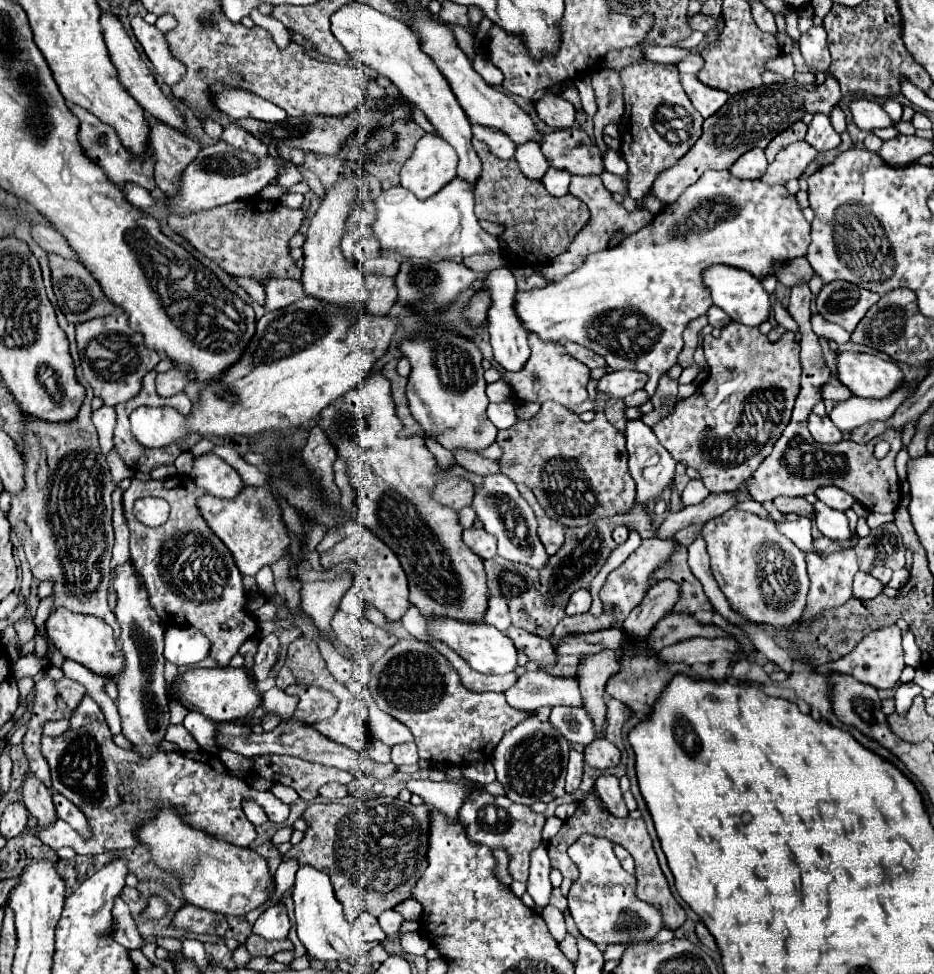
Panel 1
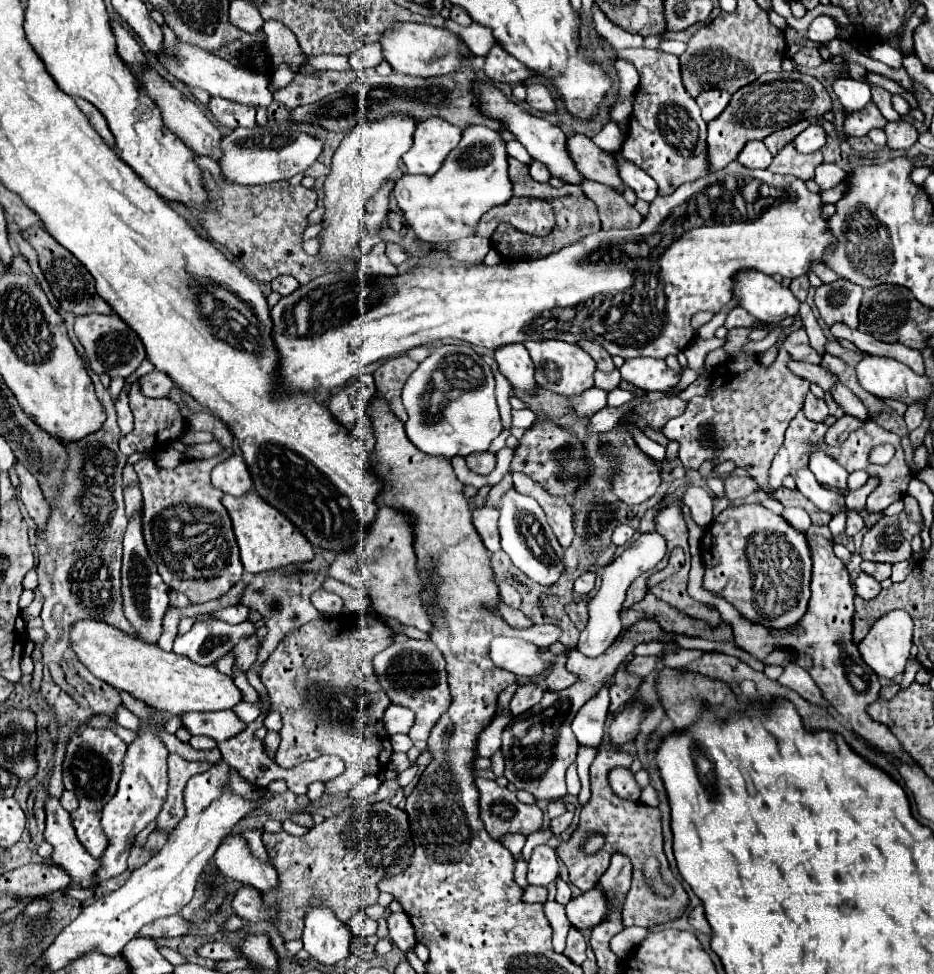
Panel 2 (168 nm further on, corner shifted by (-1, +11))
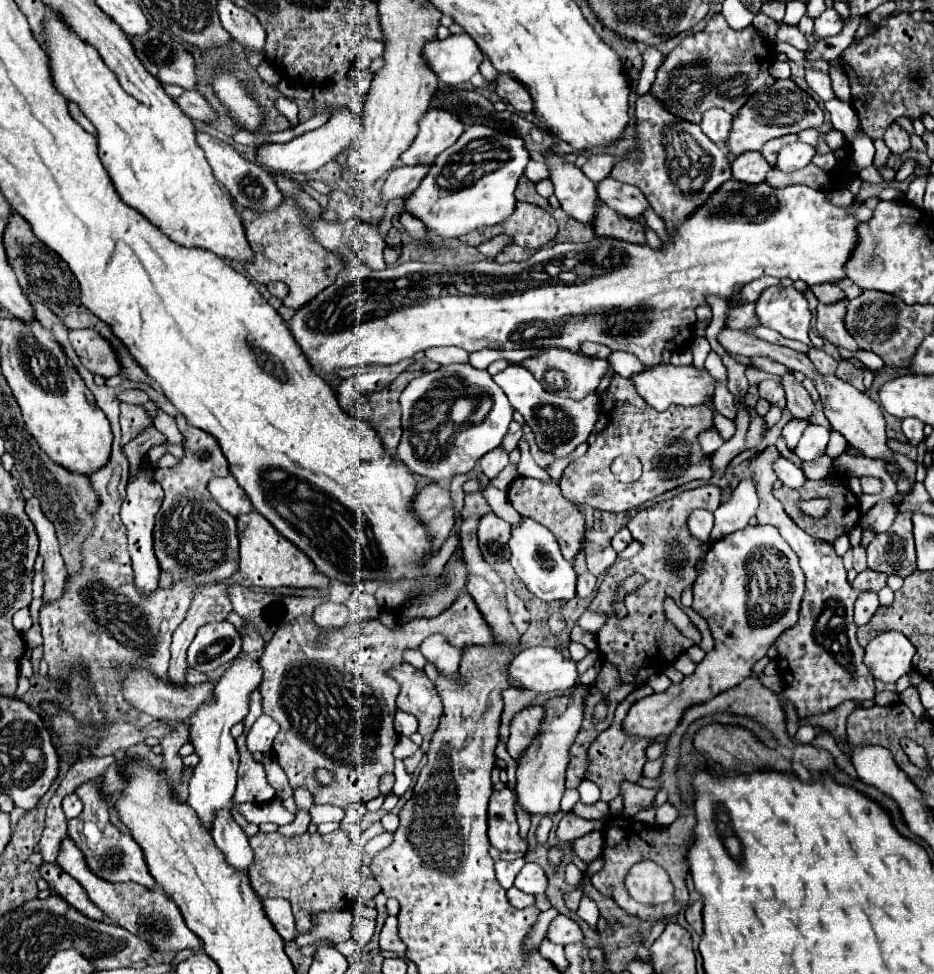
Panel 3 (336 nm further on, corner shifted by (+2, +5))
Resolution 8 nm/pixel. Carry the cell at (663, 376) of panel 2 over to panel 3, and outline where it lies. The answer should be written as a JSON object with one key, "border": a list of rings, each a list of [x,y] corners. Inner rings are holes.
{"border":[[[659,364],[659,366],[647,368],[643,372],[633,374],[631,380],[639,396],[659,412],[667,410],[673,404],[679,404],[679,406],[703,404],[713,394],[713,384],[715,384],[707,372],[699,372],[695,366],[673,366],[673,364]]]}

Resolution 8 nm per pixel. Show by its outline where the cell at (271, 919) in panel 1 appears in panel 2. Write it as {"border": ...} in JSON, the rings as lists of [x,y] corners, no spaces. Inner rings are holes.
{"border":[[[240,834],[226,836],[220,842],[214,854],[214,864],[228,880],[240,882],[244,886],[270,890],[278,884],[276,870],[270,864],[258,860],[250,850],[248,840]]]}

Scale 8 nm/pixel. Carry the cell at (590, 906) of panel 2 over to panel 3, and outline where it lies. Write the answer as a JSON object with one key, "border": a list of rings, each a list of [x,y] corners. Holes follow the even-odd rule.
{"border":[[[559,914],[551,924],[549,924],[549,930],[547,930],[547,938],[555,944],[571,944],[571,942],[581,942],[583,940],[583,930],[581,926],[565,916],[565,914]]]}

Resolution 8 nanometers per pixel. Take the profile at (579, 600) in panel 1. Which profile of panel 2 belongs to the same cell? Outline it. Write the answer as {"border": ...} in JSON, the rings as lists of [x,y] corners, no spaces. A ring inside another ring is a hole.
{"border":[[[584,572],[584,574],[574,582],[574,592],[576,592],[578,596],[588,594],[588,592],[594,588],[594,580],[596,580],[596,574],[594,574],[594,572]]]}

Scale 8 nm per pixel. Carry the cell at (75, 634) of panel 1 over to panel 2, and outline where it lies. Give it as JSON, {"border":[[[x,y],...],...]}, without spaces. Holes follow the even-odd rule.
{"border":[[[80,620],[74,624],[70,640],[80,662],[94,676],[108,682],[116,690],[128,692],[146,706],[162,710],[166,714],[174,716],[192,710],[226,710],[234,708],[242,700],[242,692],[236,688],[232,678],[218,672],[216,666],[198,666],[184,656],[160,650],[158,644],[146,644],[140,638],[128,636],[106,622]]]}

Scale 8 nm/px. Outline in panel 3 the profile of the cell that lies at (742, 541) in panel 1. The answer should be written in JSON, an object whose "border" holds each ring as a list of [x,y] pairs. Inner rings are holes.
{"border":[[[745,526],[743,530],[731,532],[711,544],[709,552],[705,554],[703,570],[697,576],[693,584],[693,610],[699,612],[715,638],[715,648],[699,662],[697,670],[691,676],[685,676],[681,684],[671,684],[665,692],[661,694],[651,694],[641,700],[637,700],[623,722],[623,732],[629,736],[641,736],[641,738],[657,738],[657,736],[669,736],[677,722],[683,716],[683,710],[695,702],[709,700],[717,696],[719,692],[737,686],[745,678],[753,676],[753,664],[761,660],[767,650],[771,648],[773,640],[783,634],[785,630],[793,628],[795,622],[799,620],[799,608],[805,592],[805,576],[803,570],[799,568],[799,558],[791,550],[791,546],[783,540],[779,530],[775,526]]]}

